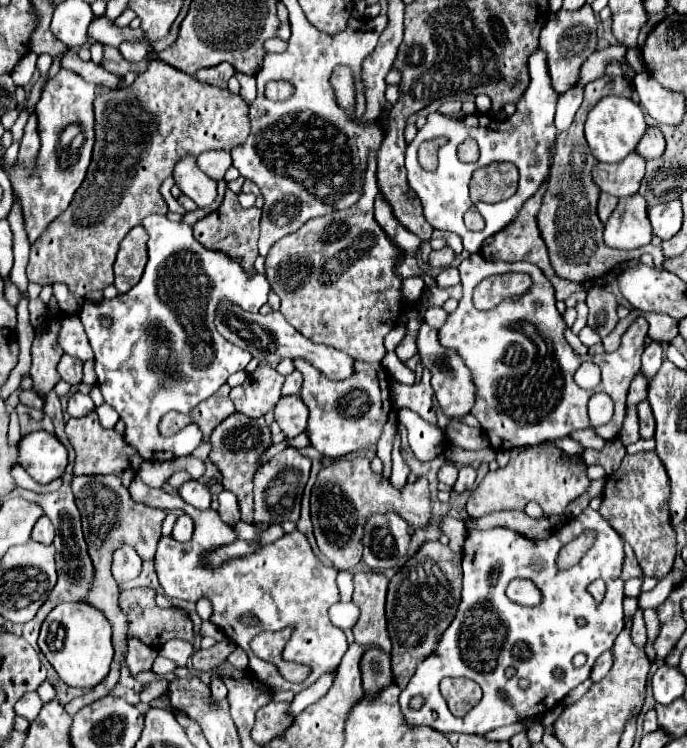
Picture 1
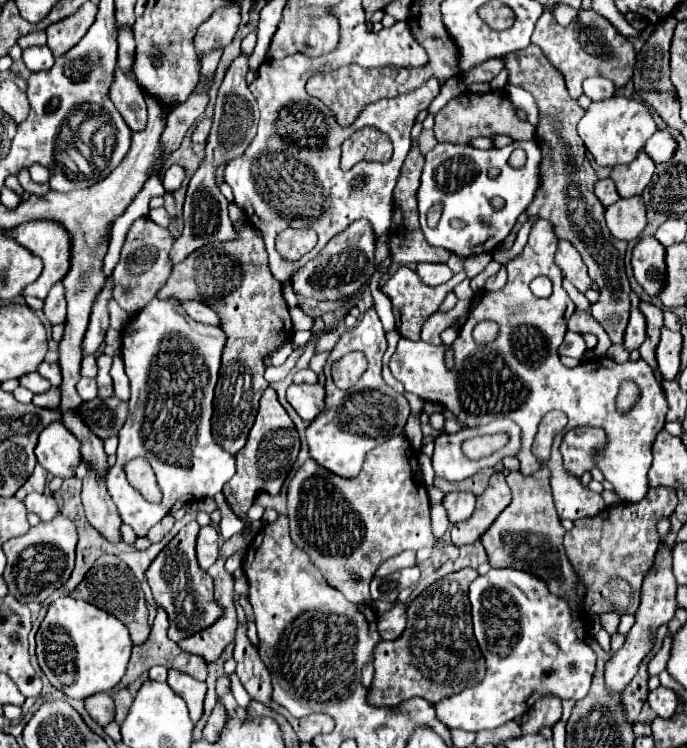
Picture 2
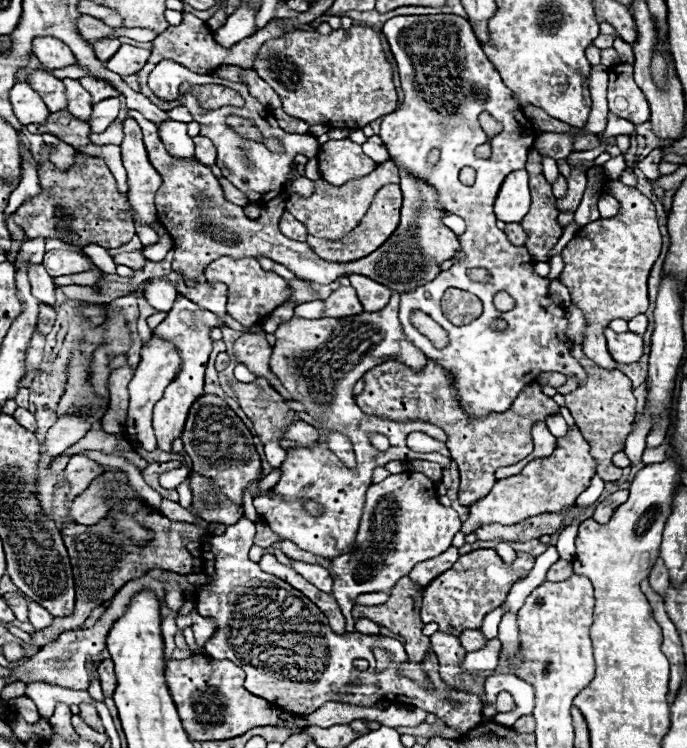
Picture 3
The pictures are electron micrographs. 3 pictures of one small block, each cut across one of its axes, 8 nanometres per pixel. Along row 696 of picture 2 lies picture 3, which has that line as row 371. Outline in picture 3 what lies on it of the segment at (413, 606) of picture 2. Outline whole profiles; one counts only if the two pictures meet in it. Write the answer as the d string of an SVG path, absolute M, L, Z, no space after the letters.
M388 360L372 368L364 374L364 392L356 396L356 404L362 408L362 412L372 416L382 416L396 422L424 420L440 426L448 436L446 448L460 468L458 500L462 506L470 506L474 504L474 500L480 500L490 492L496 482L494 472L500 466L508 466L516 460L526 458L532 450L532 424L560 410L560 406L550 396L542 394L540 384L534 382L518 394L518 398L506 412L492 412L480 420L472 420L454 398L452 376L436 366L432 360L428 360L422 372L412 372L396 360Z

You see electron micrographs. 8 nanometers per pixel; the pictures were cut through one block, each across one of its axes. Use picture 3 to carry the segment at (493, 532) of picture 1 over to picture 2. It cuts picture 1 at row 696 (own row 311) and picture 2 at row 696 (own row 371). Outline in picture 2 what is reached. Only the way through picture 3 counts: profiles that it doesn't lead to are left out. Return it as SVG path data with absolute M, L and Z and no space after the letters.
M494 568L478 580L490 584L470 586L474 636L486 660L486 676L478 686L436 702L436 718L448 728L480 732L524 716L536 700L546 696L560 700L584 698L596 670L596 654L588 642L590 618L586 614L572 616L568 600L550 594L546 582L530 572Z

